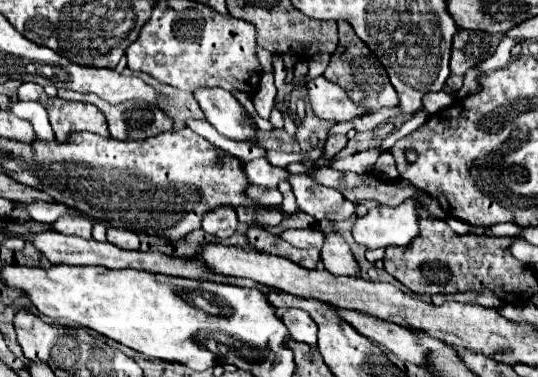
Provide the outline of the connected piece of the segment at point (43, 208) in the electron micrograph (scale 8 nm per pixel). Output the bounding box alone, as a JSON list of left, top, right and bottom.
[22,203,76,223]

